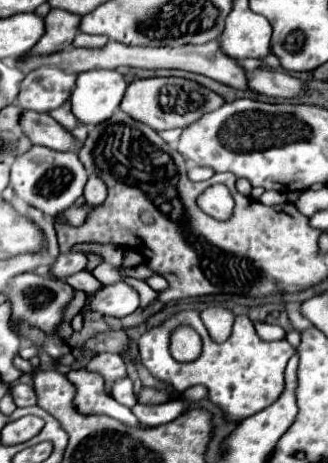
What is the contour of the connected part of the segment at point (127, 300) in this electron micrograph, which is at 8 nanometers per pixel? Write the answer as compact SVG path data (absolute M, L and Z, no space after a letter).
M125 282L103 286L91 298L91 310L103 316L123 318L139 308L139 294Z

